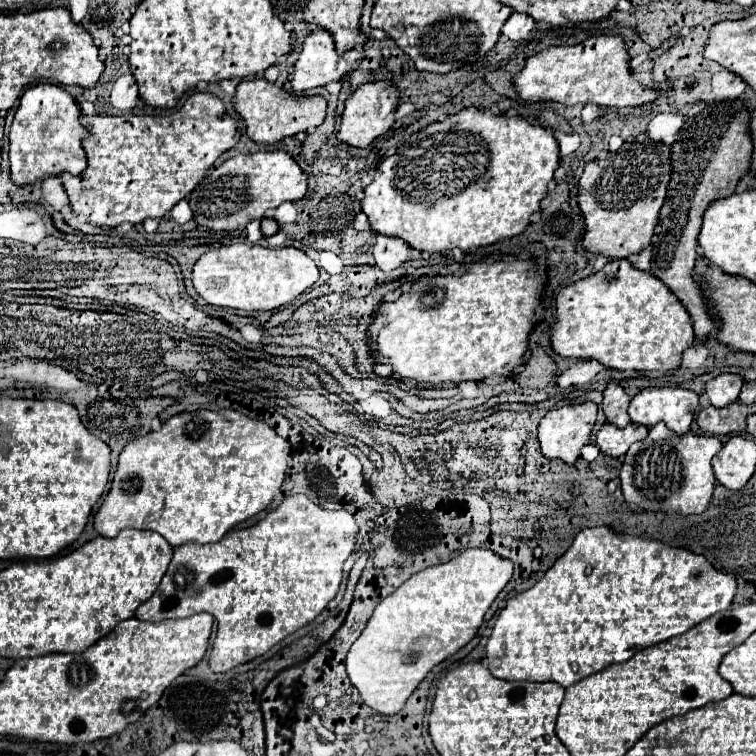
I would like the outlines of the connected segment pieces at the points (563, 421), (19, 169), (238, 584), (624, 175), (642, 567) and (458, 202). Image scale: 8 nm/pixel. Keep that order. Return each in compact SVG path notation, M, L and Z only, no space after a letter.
M594 402L562 406L548 412L538 426L540 452L546 458L560 458L566 464L574 464L580 458L582 446L590 442L594 422Z
M54 84L30 86L16 110L14 122L10 126L10 178L16 186L28 186L36 180L58 176L70 172L78 176L86 170L86 152L82 148L82 138L88 130L80 126L80 108L76 100Z
M304 494L288 496L264 520L244 530L232 530L220 542L184 544L176 548L158 590L136 610L136 618L166 620L186 618L198 612L212 614L218 622L218 634L210 652L210 668L214 672L228 672L262 656L288 634L310 624L328 606L338 592L342 566L356 546L356 536L358 524L350 512L322 510Z
M624 142L618 152L588 162L578 182L578 206L584 216L582 246L612 260L644 250L658 224L658 212L670 180L670 148L662 142Z
M608 526L586 528L578 532L568 552L554 562L538 584L506 602L486 644L488 670L502 680L558 682L562 688L568 688L614 662L626 662L636 652L684 634L712 614L730 608L734 594L736 578L718 572L704 556L666 546L658 540L620 536Z
M464 108L462 112L448 116L444 122L434 122L426 128L422 128L420 132L412 134L410 140L406 144L402 144L394 156L386 158L374 172L374 180L364 188L364 200L362 200L362 212L368 216L370 228L378 234L384 236L396 236L402 238L404 242L408 242L408 246L412 246L418 252L428 252L428 254L442 254L448 252L452 248L460 248L464 252L472 250L472 248L480 248L480 246L488 246L494 242L500 242L504 238L514 238L520 236L526 226L530 224L530 216L534 212L540 210L540 200L548 194L548 184L554 180L554 170L560 164L560 156L558 156L558 144L556 138L550 130L540 128L540 126L532 126L526 118L514 116L514 118L506 118L504 114L494 116L490 110L480 110L480 108Z

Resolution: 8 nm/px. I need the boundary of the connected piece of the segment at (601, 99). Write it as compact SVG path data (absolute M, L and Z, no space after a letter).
M592 36L576 46L550 46L526 60L526 66L512 78L514 90L526 102L560 102L564 106L596 104L602 108L642 106L654 102L660 90L644 88L630 72L630 56L620 36Z

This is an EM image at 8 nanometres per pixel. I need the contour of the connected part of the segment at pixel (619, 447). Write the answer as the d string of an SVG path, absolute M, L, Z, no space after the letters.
M606 422L602 426L602 430L596 434L596 446L604 454L608 454L612 458L620 458L620 456L624 456L628 452L628 448L634 442L646 438L646 434L648 434L648 428L640 426L640 424L632 424L630 422L626 428L620 430L620 428L616 428L616 426Z

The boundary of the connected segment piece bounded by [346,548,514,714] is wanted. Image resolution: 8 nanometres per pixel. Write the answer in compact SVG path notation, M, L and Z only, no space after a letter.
M470 548L460 556L420 570L412 578L408 578L398 590L386 596L374 610L360 638L352 644L346 658L346 672L352 686L360 692L362 700L380 714L396 714L408 700L408 696L418 688L424 676L442 660L456 654L462 646L466 646L478 632L486 610L492 606L496 596L504 590L504 586L512 578L512 562L500 558L492 550Z

